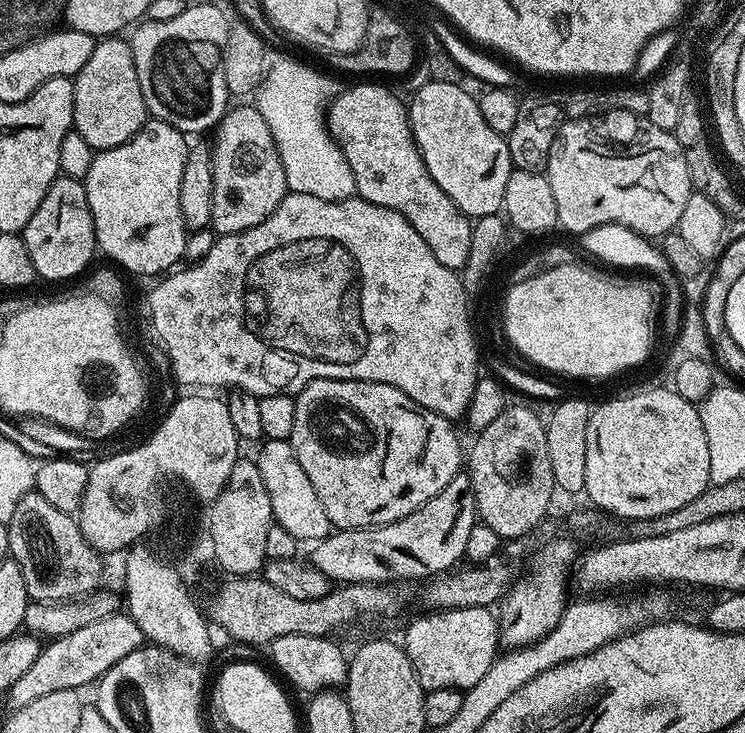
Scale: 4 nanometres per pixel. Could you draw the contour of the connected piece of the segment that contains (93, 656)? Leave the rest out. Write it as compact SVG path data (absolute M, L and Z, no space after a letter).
M119 610L73 633L49 639L41 647L38 659L30 666L30 670L26 670L26 674L22 674L22 678L18 678L18 682L8 689L6 699L12 703L13 709L18 709L54 690L84 690L87 684L95 685L106 674L106 670L110 670L110 666L122 662L126 654L134 654L134 650L145 647L145 644L142 630L138 630L138 622Z

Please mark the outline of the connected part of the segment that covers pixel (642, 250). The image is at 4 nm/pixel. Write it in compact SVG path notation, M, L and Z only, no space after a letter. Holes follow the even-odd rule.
M607 224L579 233L578 240L590 255L597 256L601 260L599 261L601 265L611 266L613 269L637 268L640 272L653 272L664 287L664 332L668 338L675 338L679 334L680 324L683 322L682 284L676 273L672 271L661 249L649 237L640 236L634 230L621 224ZM608 264L613 264L613 266Z

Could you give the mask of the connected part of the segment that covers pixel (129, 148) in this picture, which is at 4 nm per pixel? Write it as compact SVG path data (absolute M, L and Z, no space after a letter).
M149 118L138 134L122 142L122 146L97 151L90 170L82 177L86 202L90 202L94 218L96 247L125 273L156 278L185 259L190 232L184 227L182 206L178 206L182 169L190 147L189 141L184 140L187 140L185 133L174 126Z

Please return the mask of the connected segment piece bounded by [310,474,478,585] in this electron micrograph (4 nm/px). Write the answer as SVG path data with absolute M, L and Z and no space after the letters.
M457 474L430 498L418 510L414 510L406 518L395 520L389 524L380 524L376 528L346 528L333 531L315 545L310 555L310 562L322 574L326 574L333 582L341 585L356 583L391 584L400 580L427 581L439 574L455 569L459 560L465 559L466 542L469 541L470 530L478 523L476 499L472 483L467 474Z

